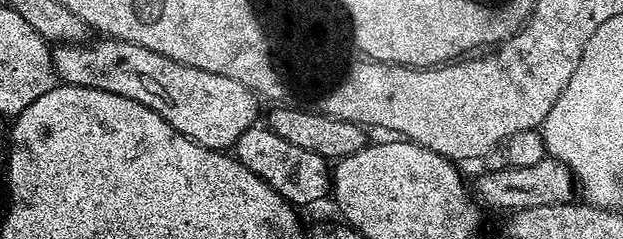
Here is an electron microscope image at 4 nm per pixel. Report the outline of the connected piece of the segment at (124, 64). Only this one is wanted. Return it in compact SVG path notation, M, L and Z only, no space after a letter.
M104 37L99 40L103 42L95 41L91 40L86 44L59 44L51 50L51 63L60 83L81 88L97 88L101 92L113 92L129 100L137 100L137 104L153 108L153 112L157 112L157 116L173 124L177 132L189 136L189 140L210 150L226 151L234 147L241 132L260 121L261 110L259 114L259 98L254 94L256 91L238 78L186 66L177 60L169 60L169 56L161 56L161 52L141 48L141 44L120 42L118 38Z

